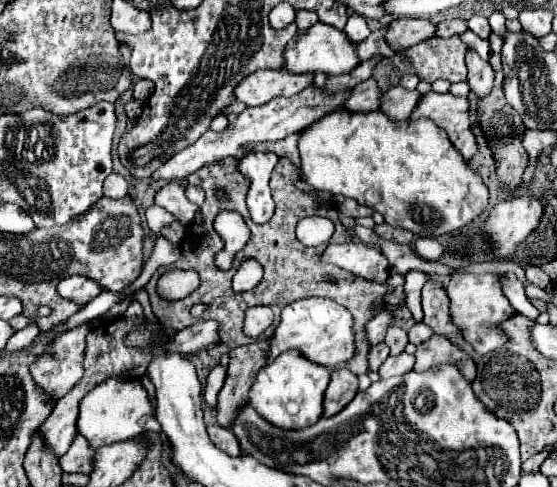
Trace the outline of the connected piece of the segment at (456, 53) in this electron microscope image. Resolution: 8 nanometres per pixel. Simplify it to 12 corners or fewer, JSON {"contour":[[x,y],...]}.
{"contour":[[430,37],[406,57],[420,79],[466,81],[460,37]]}

